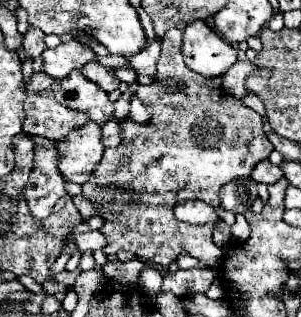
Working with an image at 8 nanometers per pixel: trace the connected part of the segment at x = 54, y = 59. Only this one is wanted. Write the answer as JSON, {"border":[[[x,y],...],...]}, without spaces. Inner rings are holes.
{"border":[[[69,40],[59,44],[53,50],[45,50],[43,58],[43,72],[51,78],[65,78],[71,70],[81,70],[87,62],[95,60],[95,52],[77,40]]]}

